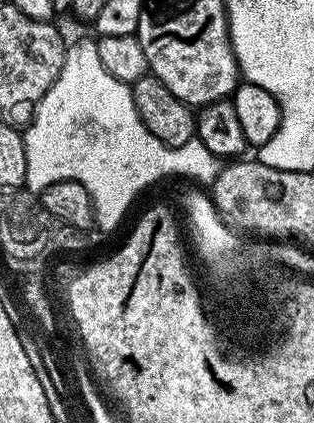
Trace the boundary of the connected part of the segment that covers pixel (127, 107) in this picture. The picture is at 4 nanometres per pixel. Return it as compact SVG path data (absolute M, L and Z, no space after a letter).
M92 37L90 39L81 38L78 42L70 41L68 45L66 45L63 72L59 72L59 76L55 80L55 84L51 84L47 96L43 96L43 100L37 106L37 109L33 111L33 120L28 126L24 127L23 137L25 140L25 155L27 156L27 172L25 173L24 189L40 192L46 190L51 184L62 182L63 180L75 180L79 184L83 184L83 188L87 188L87 192L93 201L95 216L97 217L95 226L98 231L100 229L115 229L116 226L124 220L125 213L129 210L129 205L131 205L152 182L157 182L160 178L167 177L168 174L190 174L191 177L199 181L196 183L203 186L211 186L214 180L217 179L218 173L223 165L222 159L214 156L214 154L208 150L207 146L203 144L202 141L199 141L197 137L193 137L187 144L181 146L169 146L160 142L160 140L143 124L143 120L135 108L135 100L133 99L130 83L115 80L115 76L111 76L111 72L107 72L107 68L103 68L103 63L99 61L99 48Z

